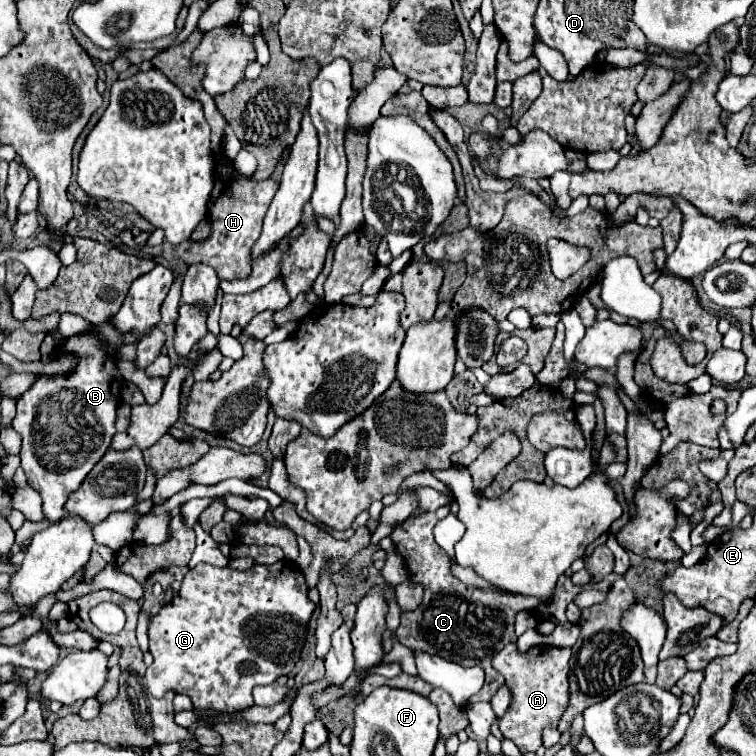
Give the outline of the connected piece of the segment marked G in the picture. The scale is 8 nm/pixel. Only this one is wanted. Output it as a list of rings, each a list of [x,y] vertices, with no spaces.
[[[280,560],[272,566],[256,564],[246,572],[198,564],[184,576],[178,598],[164,604],[150,620],[148,634],[154,662],[146,670],[148,690],[154,698],[160,698],[170,690],[186,694],[196,710],[238,712],[250,708],[254,704],[254,686],[272,684],[280,676],[288,676],[296,666],[314,608],[316,606],[308,600],[308,586],[302,572],[290,560]]]

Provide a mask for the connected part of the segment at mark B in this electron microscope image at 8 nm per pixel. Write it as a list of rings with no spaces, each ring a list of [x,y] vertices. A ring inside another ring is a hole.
[[[108,322],[92,326],[92,330],[82,336],[68,338],[62,352],[76,356],[76,370],[58,376],[38,376],[34,386],[24,392],[16,404],[18,412],[12,420],[12,428],[22,436],[22,468],[28,484],[42,496],[42,512],[50,522],[66,518],[64,504],[68,496],[80,488],[82,480],[106,454],[116,434],[114,420],[124,384],[124,378],[110,358],[116,346],[120,346],[120,338]],[[102,336],[110,340],[110,346],[100,346]]]

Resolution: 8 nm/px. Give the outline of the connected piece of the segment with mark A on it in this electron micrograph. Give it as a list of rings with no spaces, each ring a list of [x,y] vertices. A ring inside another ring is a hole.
[[[508,644],[492,658],[492,666],[504,676],[506,686],[512,690],[508,712],[498,720],[500,732],[504,738],[510,738],[522,754],[536,752],[542,746],[542,730],[556,726],[568,706],[568,660],[570,648],[534,646],[520,654],[514,644]]]

